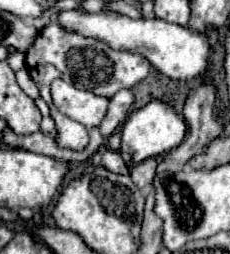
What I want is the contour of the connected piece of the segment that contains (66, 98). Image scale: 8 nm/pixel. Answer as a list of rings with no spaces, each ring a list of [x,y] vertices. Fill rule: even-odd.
[[[55,79],[51,83],[51,97],[53,105],[65,113],[67,117],[83,123],[89,129],[89,145],[83,151],[83,161],[91,159],[97,149],[103,145],[103,135],[99,133],[99,125],[107,113],[109,99],[97,97],[91,91],[78,89],[75,85],[65,82],[63,79]]]

